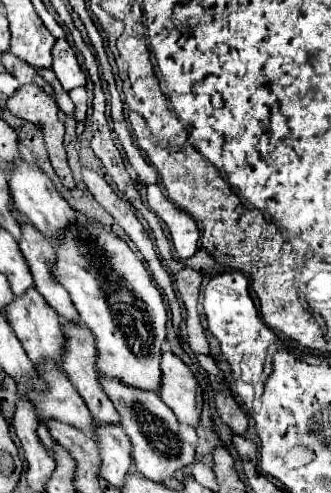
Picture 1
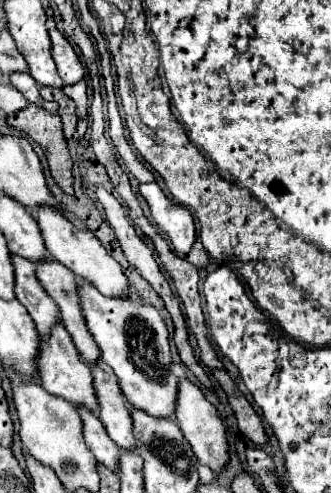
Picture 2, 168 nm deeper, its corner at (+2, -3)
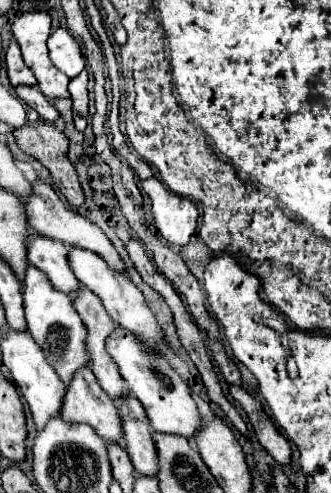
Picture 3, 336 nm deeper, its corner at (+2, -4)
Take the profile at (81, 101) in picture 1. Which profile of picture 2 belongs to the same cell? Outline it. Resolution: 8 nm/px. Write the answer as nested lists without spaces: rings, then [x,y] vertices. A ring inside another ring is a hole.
[[[79,81],[75,85],[65,85],[63,91],[75,101],[77,105],[77,117],[87,117],[87,93],[85,93],[85,81]]]

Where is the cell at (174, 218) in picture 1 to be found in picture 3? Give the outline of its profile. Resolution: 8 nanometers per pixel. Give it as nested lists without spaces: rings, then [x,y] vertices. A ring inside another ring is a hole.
[[[157,178],[141,182],[143,190],[153,202],[153,216],[157,230],[171,244],[185,246],[197,228],[199,212],[187,198],[171,194]]]

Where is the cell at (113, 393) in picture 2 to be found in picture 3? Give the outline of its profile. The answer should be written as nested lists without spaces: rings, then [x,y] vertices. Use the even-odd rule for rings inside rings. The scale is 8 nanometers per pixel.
[[[131,394],[117,398],[117,406],[123,428],[123,448],[129,454],[135,472],[141,476],[153,476],[157,472],[157,450],[143,406]]]

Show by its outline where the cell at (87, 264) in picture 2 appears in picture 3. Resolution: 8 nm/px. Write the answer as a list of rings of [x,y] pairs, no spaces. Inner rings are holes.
[[[69,248],[67,252],[67,260],[69,266],[75,274],[75,278],[81,282],[81,286],[87,286],[91,292],[95,292],[99,296],[99,300],[103,302],[103,308],[107,310],[107,314],[113,318],[115,324],[127,328],[129,332],[137,334],[139,338],[143,338],[143,342],[151,348],[157,348],[155,340],[161,336],[161,328],[153,316],[153,312],[147,308],[141,290],[129,280],[127,274],[115,272],[99,254],[89,252],[85,248]]]

